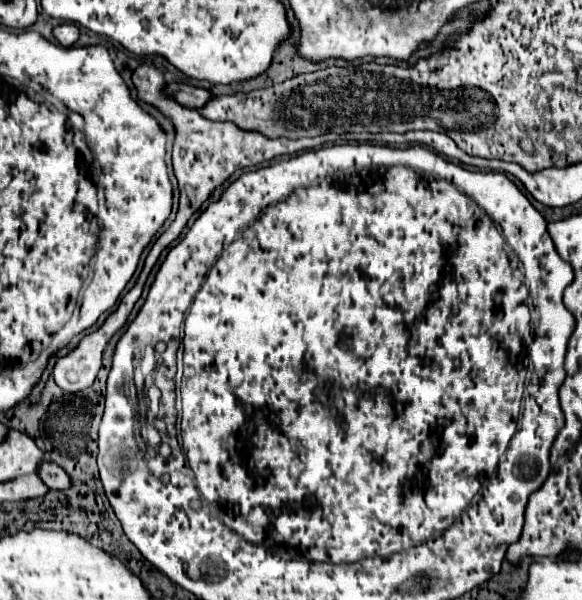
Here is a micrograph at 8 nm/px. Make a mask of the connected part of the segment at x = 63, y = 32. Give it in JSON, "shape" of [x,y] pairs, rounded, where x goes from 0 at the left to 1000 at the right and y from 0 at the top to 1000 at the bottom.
{"shape":[[[110,40],[110,43],[100,43],[100,47],[93,47],[93,60],[96,60],[96,67],[107,73],[107,77],[127,77],[127,70],[134,67],[134,60],[137,60],[137,53],[134,53],[134,43],[127,43],[127,40]]]}

